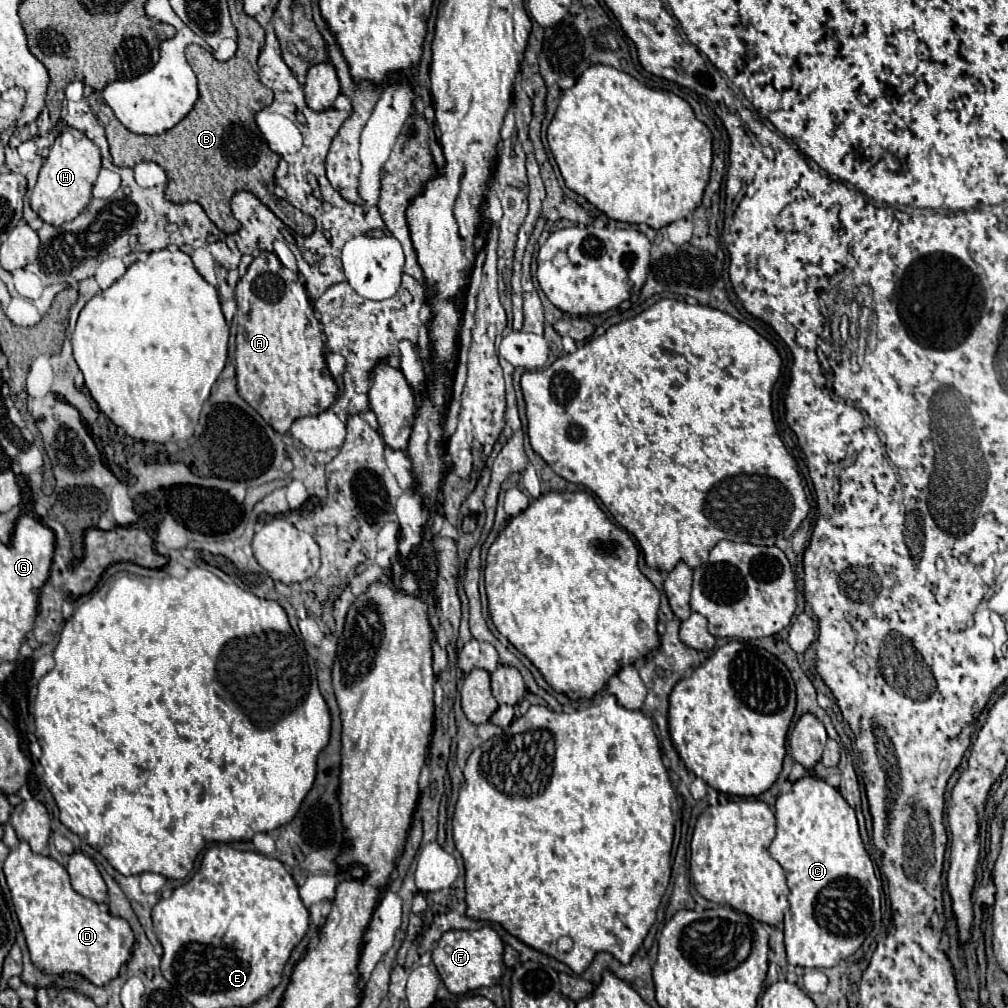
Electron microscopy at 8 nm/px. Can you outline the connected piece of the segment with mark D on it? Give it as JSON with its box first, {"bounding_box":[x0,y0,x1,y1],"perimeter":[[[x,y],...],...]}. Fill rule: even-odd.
{"bounding_box":[3,841,135,987],"perimeter":[[[21,841],[21,845],[9,853],[3,871],[11,889],[17,919],[27,939],[31,961],[37,969],[41,969],[45,975],[63,975],[67,971],[77,973],[99,987],[107,985],[119,975],[119,969],[131,959],[135,947],[135,935],[123,917],[115,917],[109,911],[101,911],[95,901],[79,895],[71,887],[65,867],[53,861],[51,857],[35,855],[25,841]]]}

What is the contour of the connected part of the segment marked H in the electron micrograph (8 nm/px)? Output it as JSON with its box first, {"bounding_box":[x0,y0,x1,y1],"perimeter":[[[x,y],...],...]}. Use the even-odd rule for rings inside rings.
{"bounding_box":[31,129,101,225],"perimeter":[[[67,129],[61,133],[39,171],[37,185],[31,191],[31,209],[49,225],[63,225],[73,221],[91,201],[91,189],[101,169],[101,151],[81,131]]]}

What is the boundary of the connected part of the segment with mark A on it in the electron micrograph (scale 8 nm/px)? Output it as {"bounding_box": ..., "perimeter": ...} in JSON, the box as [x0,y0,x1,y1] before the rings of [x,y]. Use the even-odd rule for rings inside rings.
{"bounding_box":[229,251,337,433],"perimeter":[[[263,251],[249,265],[245,277],[239,279],[235,289],[237,311],[237,331],[230,327],[229,339],[236,339],[235,368],[237,391],[259,415],[277,431],[287,433],[295,419],[307,415],[319,415],[335,403],[337,385],[331,379],[323,357],[321,323],[315,319],[313,305],[307,299],[307,291],[295,273],[281,265],[275,253]]]}

